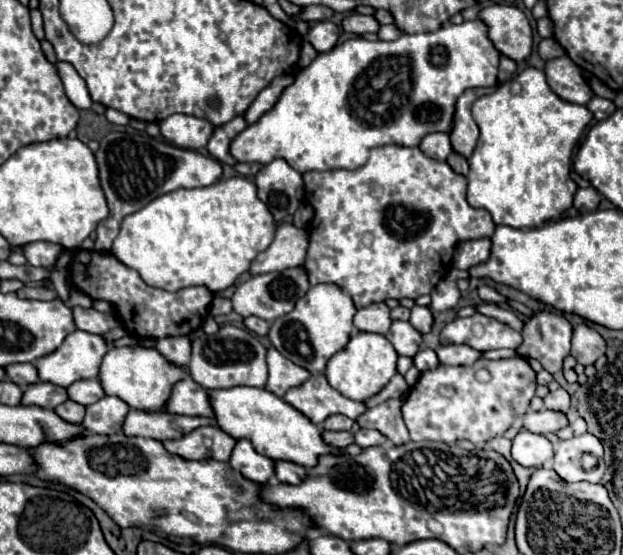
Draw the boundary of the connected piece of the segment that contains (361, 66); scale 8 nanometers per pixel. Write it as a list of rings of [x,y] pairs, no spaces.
[[[481,21],[445,25],[437,31],[413,35],[405,33],[397,41],[347,39],[335,45],[333,51],[319,53],[309,67],[297,73],[295,83],[283,91],[277,105],[233,139],[231,155],[237,161],[257,161],[261,165],[283,157],[299,173],[357,169],[373,147],[391,143],[417,147],[425,135],[447,131],[457,97],[469,87],[495,87],[497,67],[499,51],[489,41],[487,27]]]

